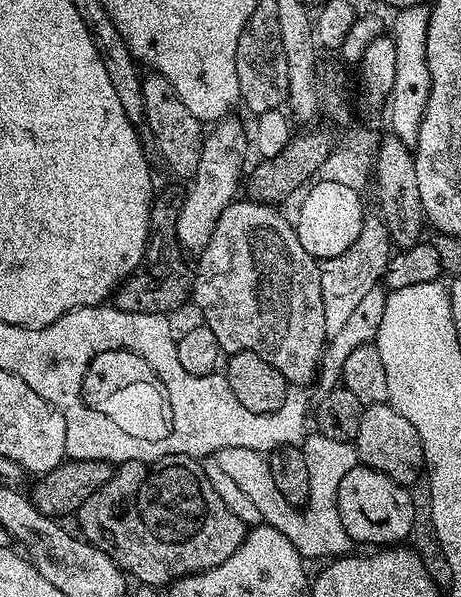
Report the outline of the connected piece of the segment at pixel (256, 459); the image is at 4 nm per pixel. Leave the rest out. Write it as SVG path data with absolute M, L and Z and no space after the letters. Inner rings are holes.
M310 435L305 438L304 452L308 459L310 497L303 509L288 503L288 499L284 499L280 491L276 491L276 483L272 483L272 471L263 454L248 451L248 447L224 447L212 456L216 459L216 464L244 490L244 496L260 510L263 522L283 533L302 558L337 559L347 556L352 548L350 536L348 531L344 531L344 523L338 510L338 488L340 479L344 479L346 474L348 462L344 454L330 453L330 449L332 443L327 437Z

